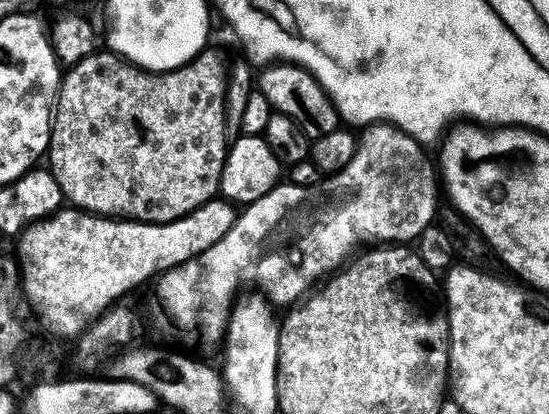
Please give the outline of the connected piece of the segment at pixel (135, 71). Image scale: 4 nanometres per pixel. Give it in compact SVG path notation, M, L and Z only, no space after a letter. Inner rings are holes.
M206 49L195 60L191 60L183 68L169 70L165 74L156 74L154 70L145 70L134 62L112 52L98 52L87 60L72 67L64 75L61 92L57 95L55 117L53 120L53 135L47 155L48 169L55 176L59 188L66 199L76 209L84 210L87 214L99 214L103 218L128 220L131 222L154 222L167 224L195 212L203 204L214 201L221 193L221 177L225 161L229 155L230 140L225 135L225 104L228 100L230 71L225 70L225 62L213 51Z

